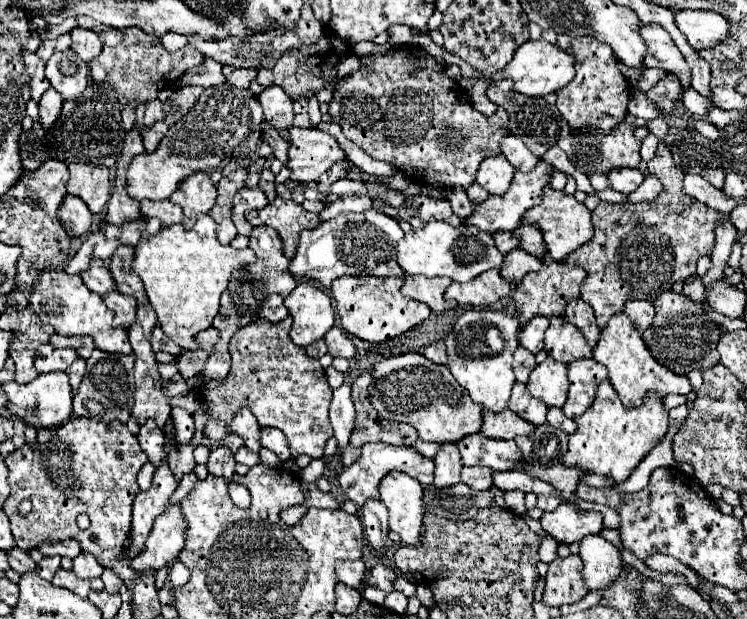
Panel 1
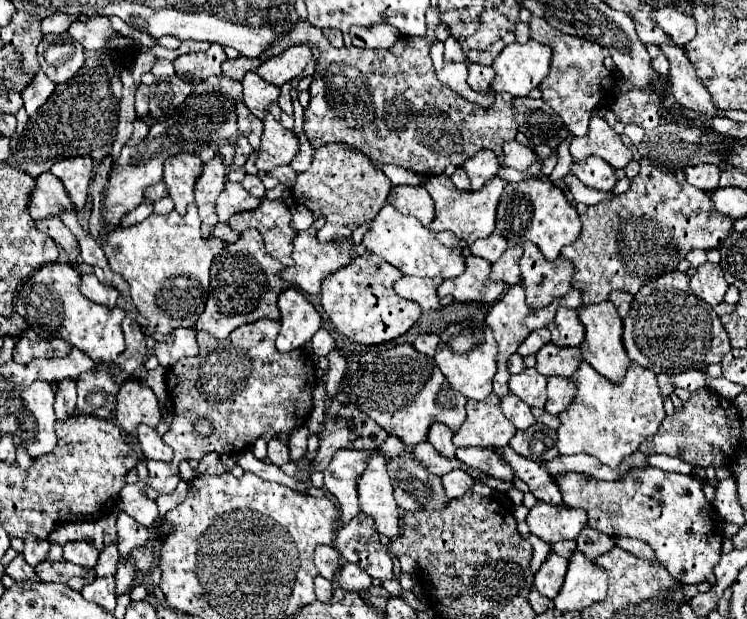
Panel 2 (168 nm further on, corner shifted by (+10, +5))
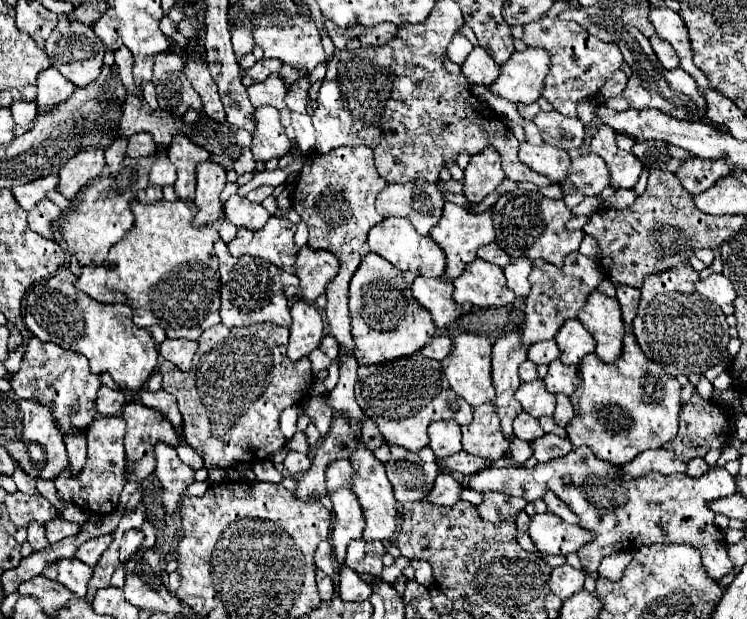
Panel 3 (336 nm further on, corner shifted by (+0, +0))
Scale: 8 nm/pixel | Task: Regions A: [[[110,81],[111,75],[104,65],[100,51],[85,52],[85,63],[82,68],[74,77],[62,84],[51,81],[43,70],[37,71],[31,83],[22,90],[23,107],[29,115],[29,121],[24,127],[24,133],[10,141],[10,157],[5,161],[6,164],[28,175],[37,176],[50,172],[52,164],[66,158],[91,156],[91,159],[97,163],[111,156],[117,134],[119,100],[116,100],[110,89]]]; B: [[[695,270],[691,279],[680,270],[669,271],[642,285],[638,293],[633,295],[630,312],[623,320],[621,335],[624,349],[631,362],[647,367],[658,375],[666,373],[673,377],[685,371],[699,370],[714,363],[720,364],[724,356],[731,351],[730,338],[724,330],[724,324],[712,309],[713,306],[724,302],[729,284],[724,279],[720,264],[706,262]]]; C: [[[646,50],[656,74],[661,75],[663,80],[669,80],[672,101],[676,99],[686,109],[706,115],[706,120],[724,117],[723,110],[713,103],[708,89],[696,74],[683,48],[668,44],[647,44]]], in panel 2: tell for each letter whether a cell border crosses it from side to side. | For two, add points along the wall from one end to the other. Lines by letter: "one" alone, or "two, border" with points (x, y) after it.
A: two, border (57, 84), (45, 103), (29, 116)
B: two, border (690, 279), (689, 288), (692, 292), (712, 306)
C: two, border (660, 46), (659, 48), (668, 62), (668, 78)

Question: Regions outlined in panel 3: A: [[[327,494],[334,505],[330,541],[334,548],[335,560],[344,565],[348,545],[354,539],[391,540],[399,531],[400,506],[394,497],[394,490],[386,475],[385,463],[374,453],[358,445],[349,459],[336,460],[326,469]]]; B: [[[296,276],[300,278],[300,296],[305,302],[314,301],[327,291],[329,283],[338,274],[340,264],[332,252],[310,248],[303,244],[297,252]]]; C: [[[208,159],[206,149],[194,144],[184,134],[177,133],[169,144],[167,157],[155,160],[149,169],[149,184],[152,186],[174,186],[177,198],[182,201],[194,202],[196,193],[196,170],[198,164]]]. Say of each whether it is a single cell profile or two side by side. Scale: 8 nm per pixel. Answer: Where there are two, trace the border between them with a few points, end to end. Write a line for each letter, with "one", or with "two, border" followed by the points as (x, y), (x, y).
A: two, border (349, 459), (354, 471), (350, 489), (357, 498), (362, 510), (363, 537)
B: one
C: two, border (167, 156), (176, 170), (174, 185)

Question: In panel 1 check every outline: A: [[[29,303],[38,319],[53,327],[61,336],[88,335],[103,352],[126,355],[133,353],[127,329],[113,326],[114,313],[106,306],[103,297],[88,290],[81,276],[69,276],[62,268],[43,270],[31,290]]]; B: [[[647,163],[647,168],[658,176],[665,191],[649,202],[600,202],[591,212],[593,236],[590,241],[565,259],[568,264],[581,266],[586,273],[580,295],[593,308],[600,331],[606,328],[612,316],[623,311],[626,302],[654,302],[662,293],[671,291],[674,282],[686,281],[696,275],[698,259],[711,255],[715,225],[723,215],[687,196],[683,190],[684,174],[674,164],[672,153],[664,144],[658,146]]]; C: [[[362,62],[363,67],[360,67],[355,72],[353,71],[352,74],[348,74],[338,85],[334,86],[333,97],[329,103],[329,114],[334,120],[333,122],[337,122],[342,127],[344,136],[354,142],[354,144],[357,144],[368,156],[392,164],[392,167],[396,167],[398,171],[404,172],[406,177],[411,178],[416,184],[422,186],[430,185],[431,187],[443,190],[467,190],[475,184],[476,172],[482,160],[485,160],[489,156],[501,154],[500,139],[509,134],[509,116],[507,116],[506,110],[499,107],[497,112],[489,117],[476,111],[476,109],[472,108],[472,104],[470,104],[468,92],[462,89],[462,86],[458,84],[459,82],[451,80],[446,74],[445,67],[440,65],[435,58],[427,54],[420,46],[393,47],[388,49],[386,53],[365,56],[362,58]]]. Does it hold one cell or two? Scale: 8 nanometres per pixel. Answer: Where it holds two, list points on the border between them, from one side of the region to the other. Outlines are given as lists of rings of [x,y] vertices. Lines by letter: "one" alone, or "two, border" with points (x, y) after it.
A: one
B: one
C: one

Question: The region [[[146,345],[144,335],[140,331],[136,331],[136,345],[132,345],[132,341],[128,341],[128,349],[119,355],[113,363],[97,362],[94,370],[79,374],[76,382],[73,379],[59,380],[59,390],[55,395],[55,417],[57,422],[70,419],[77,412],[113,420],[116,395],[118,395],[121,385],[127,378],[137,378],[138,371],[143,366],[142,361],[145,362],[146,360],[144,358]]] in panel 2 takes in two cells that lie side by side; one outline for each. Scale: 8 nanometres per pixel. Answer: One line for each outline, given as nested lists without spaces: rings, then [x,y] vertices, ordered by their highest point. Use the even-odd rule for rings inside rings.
[[[136,331],[136,345],[128,341],[128,349],[119,355],[113,363],[97,362],[94,370],[79,374],[77,378],[77,412],[88,415],[94,415],[102,419],[113,420],[116,406],[116,395],[127,378],[137,378],[138,371],[142,367],[142,361],[145,362],[144,351],[146,351],[144,335]]]
[[[61,379],[55,395],[55,417],[57,422],[70,419],[77,414],[77,382],[73,379]]]

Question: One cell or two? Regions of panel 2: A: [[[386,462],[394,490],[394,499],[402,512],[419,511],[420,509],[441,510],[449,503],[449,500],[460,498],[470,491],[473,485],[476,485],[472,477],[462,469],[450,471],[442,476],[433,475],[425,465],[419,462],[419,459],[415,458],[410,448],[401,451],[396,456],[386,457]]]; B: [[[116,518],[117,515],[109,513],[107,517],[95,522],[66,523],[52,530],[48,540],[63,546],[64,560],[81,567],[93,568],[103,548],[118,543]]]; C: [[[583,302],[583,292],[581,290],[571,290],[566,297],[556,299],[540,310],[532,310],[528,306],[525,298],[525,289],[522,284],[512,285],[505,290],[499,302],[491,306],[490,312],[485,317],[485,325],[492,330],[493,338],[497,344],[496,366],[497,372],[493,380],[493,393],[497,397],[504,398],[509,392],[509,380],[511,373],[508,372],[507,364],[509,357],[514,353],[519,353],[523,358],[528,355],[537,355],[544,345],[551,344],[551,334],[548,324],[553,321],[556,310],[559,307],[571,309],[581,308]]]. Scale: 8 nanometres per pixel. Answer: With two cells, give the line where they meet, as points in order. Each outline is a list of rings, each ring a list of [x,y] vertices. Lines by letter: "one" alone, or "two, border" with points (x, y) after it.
A: two, border (440, 476), (440, 486), (443, 489), (443, 493), (449, 499)
B: two, border (62, 545), (66, 541), (82, 537), (89, 540), (100, 551)
C: two, border (546, 328), (544, 326), (536, 328), (519, 345), (517, 352)

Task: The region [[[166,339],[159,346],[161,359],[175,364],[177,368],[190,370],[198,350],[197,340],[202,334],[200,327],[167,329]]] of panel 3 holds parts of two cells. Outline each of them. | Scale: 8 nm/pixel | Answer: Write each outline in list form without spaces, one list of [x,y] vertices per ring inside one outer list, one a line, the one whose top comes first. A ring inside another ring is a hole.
[[[200,327],[195,328],[177,328],[177,329],[167,329],[166,338],[169,339],[186,339],[197,341],[199,336],[202,334]]]
[[[166,338],[158,346],[161,359],[175,364],[183,371],[190,370],[198,348],[198,343],[195,340],[169,338]]]

